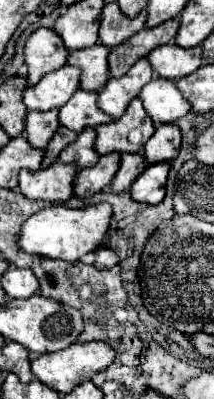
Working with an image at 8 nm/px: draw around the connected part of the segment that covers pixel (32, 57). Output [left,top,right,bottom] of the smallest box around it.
[24,29,68,85]

